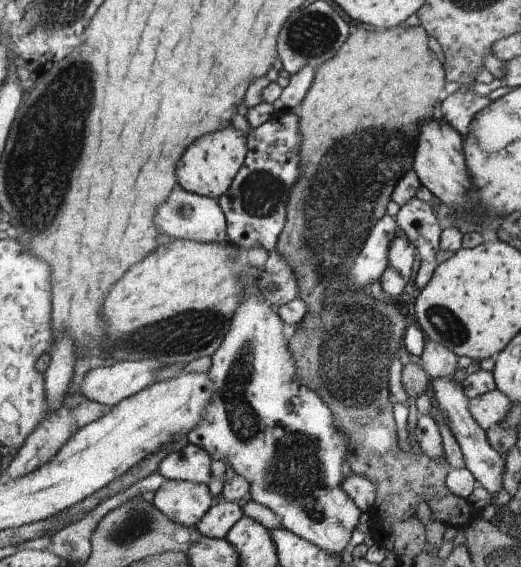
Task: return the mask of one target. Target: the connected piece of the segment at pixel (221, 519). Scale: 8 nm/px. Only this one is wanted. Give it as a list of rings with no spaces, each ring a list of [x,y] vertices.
[[[221,501],[199,521],[196,528],[209,538],[227,538],[231,529],[234,529],[243,517],[243,509],[237,503]]]

